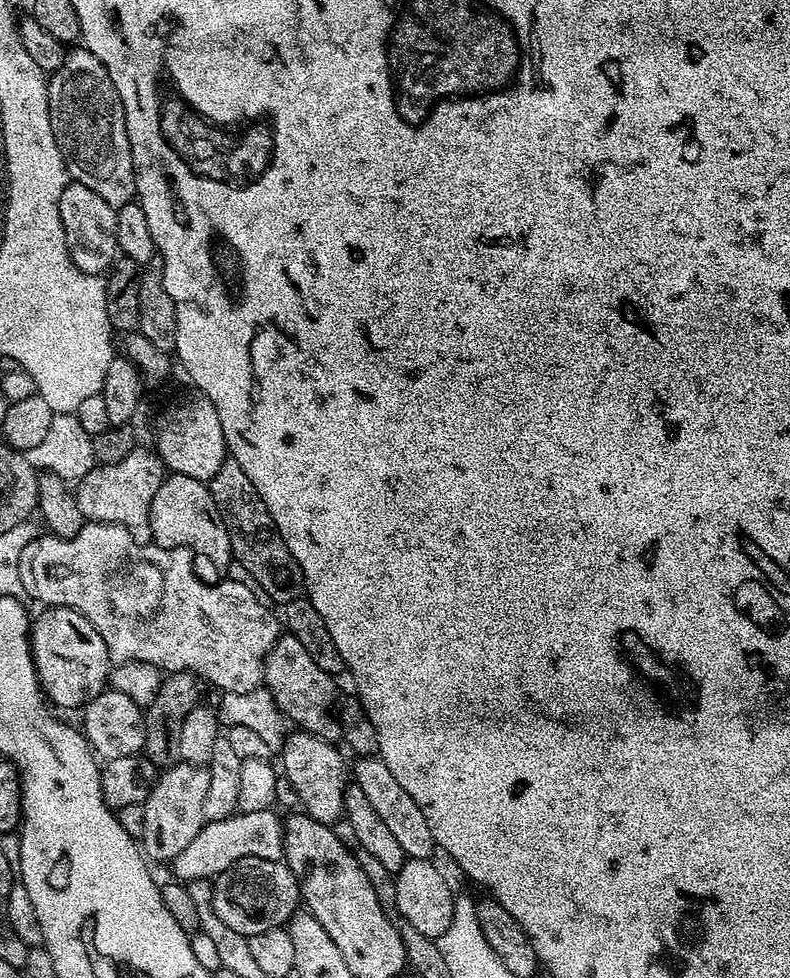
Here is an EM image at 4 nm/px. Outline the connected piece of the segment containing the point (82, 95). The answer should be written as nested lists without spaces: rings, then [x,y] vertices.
[[[76,47],[65,55],[62,66],[51,73],[48,80],[48,102],[58,123],[58,140],[63,151],[80,163],[81,170],[93,176],[88,178],[95,181],[96,193],[106,198],[108,204],[123,206],[138,196],[136,163],[124,117],[124,103],[106,66],[94,58],[90,49]]]

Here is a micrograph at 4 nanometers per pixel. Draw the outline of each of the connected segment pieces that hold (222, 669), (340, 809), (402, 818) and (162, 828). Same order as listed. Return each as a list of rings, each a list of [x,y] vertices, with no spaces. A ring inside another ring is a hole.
[[[95,522],[85,523],[78,535],[69,540],[63,540],[61,536],[51,534],[40,534],[35,540],[29,542],[24,550],[23,559],[26,561],[26,580],[30,585],[31,591],[36,591],[36,596],[42,603],[48,604],[52,608],[73,608],[76,612],[82,613],[102,634],[102,638],[108,647],[108,655],[113,661],[123,662],[137,660],[138,662],[154,663],[165,673],[190,672],[197,677],[209,680],[214,687],[220,688],[221,693],[233,692],[234,694],[246,694],[253,692],[254,689],[261,687],[264,683],[264,662],[272,653],[272,647],[282,635],[282,624],[271,607],[258,602],[253,589],[240,584],[238,581],[224,578],[221,584],[207,584],[204,580],[196,577],[196,572],[192,569],[194,556],[187,548],[161,548],[155,542],[139,544],[135,538],[122,526],[117,524],[98,524]],[[126,582],[132,582],[132,636],[126,636],[126,616],[122,616],[126,610]]]
[[[296,730],[287,737],[282,749],[283,775],[288,776],[290,782],[294,784],[303,811],[318,822],[329,826],[339,825],[345,815],[344,794],[350,780],[350,772],[346,764],[344,768],[344,756],[336,747],[337,745],[331,740],[323,740],[321,736]]]
[[[360,758],[355,762],[357,764],[351,765],[350,768],[355,787],[360,788],[366,794],[370,806],[374,806],[375,812],[382,818],[382,823],[393,832],[395,840],[402,846],[405,857],[409,860],[429,859],[433,855],[431,852],[437,851],[438,845],[426,822],[426,814],[422,814],[418,802],[414,802],[414,798],[410,798],[410,794],[406,794],[406,790],[402,790],[398,778],[394,778],[390,766],[386,766],[384,760]]]
[[[183,762],[159,773],[160,781],[151,785],[148,798],[143,806],[146,810],[146,830],[142,837],[142,852],[149,861],[175,861],[182,852],[194,842],[206,821],[204,803],[206,790],[210,786],[207,767]]]

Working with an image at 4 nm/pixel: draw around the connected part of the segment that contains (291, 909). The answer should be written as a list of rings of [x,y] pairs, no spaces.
[[[244,857],[216,874],[211,886],[214,914],[218,914],[218,918],[226,922],[230,930],[234,930],[234,934],[247,937],[266,934],[266,930],[284,928],[302,904],[300,881],[283,859]]]

